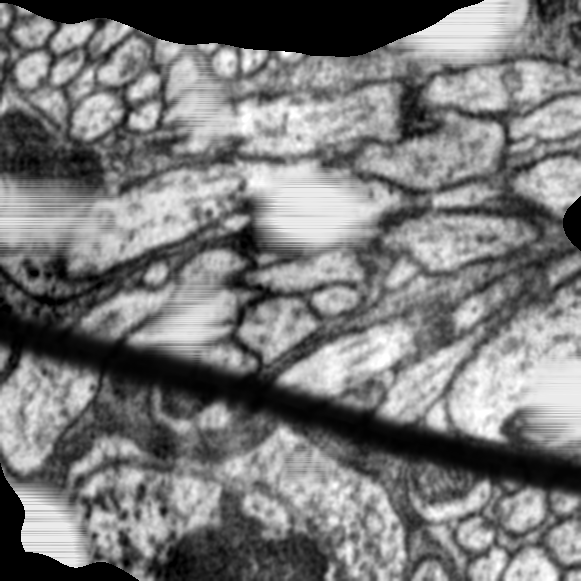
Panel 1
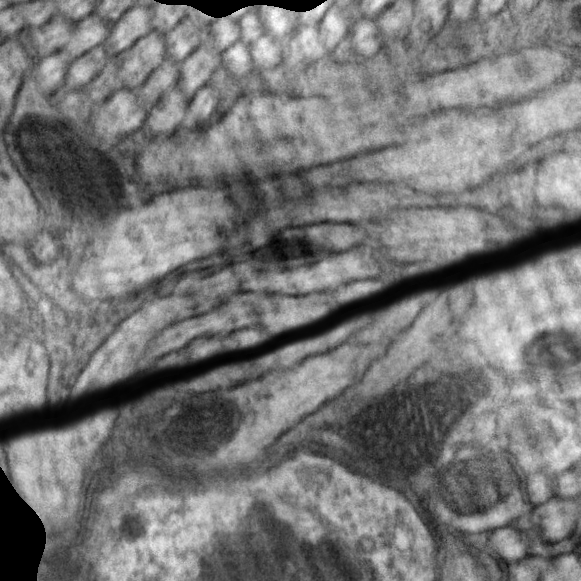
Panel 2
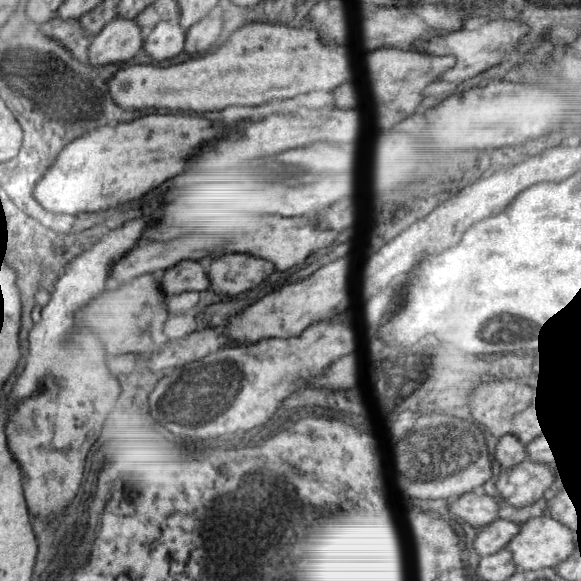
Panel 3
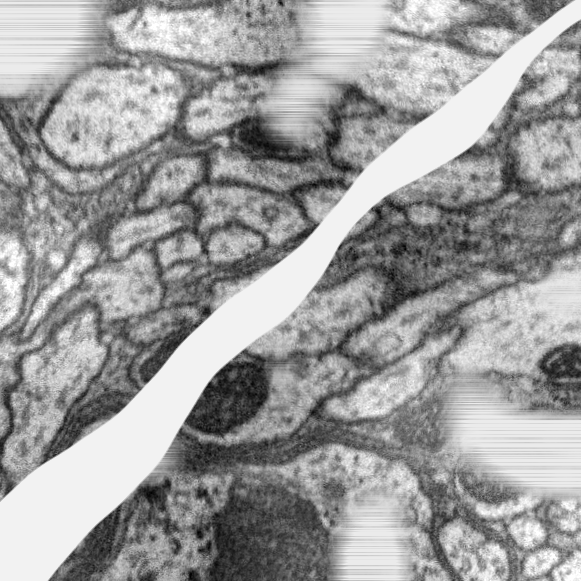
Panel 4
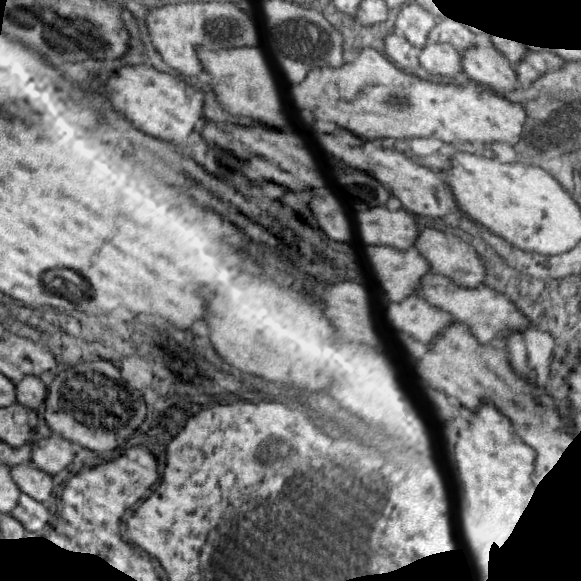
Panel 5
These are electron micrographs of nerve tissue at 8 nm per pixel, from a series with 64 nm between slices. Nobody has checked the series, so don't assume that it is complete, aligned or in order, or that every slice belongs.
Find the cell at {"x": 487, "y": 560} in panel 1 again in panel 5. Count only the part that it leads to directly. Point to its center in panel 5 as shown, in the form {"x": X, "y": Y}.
{"x": 33, "y": 484}

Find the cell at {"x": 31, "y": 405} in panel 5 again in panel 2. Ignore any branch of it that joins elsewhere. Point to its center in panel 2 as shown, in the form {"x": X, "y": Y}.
{"x": 539, "y": 491}

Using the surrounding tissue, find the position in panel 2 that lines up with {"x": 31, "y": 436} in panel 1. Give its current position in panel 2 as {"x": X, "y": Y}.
{"x": 50, "y": 469}

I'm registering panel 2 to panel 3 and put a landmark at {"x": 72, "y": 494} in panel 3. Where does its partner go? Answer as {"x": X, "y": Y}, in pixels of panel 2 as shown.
{"x": 75, "y": 533}

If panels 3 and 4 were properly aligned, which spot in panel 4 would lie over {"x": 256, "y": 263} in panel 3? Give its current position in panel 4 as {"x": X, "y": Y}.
{"x": 254, "y": 238}

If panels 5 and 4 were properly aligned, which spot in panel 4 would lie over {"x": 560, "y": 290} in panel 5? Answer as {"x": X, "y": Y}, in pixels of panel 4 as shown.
{"x": 55, "y": 205}

